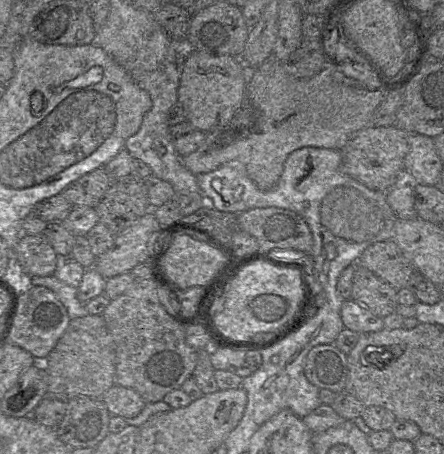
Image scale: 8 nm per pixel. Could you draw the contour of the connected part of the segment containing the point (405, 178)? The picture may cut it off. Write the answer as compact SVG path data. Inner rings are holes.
M404 170L386 192L387 202L398 220L417 218L414 205L414 191L417 185L415 178Z

